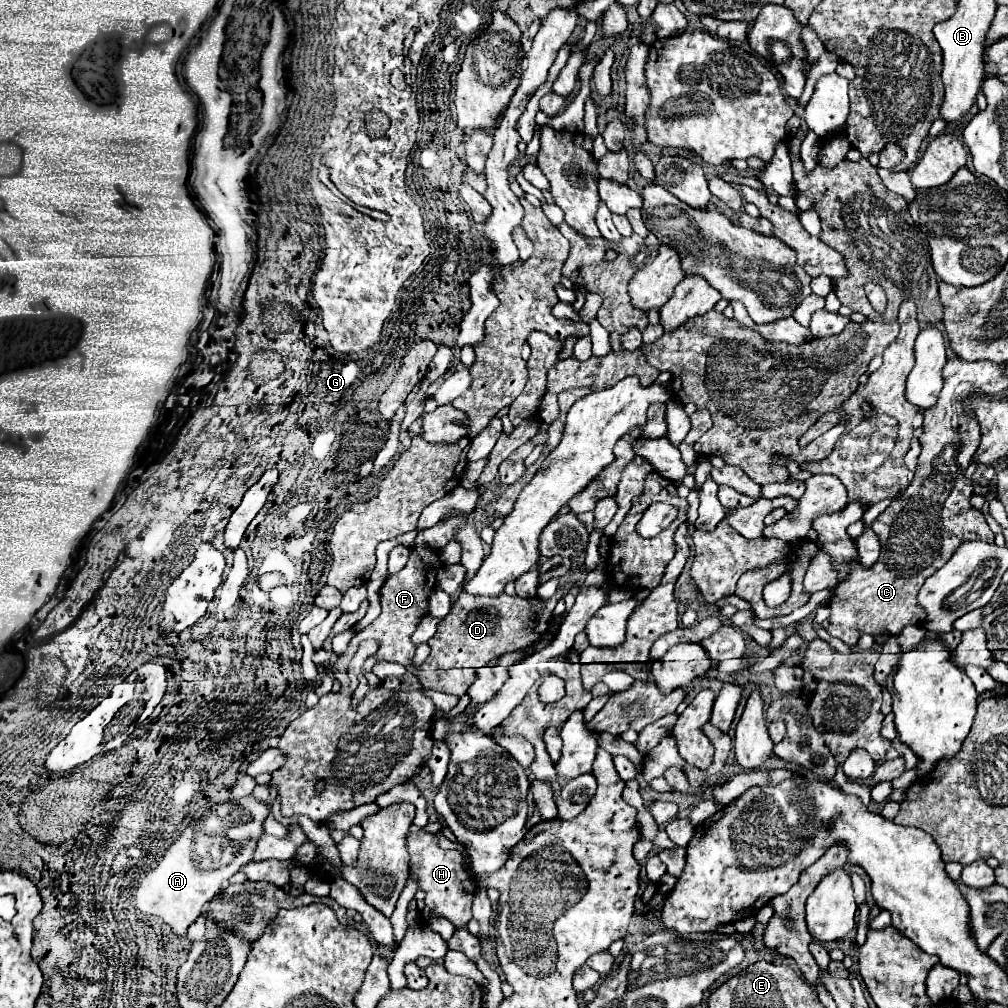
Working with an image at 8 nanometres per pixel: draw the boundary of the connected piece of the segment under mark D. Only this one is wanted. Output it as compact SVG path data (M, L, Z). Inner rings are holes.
M579 566L549 600L541 600L541 598L525 600L519 596L511 598L507 594L501 594L499 598L489 598L489 596L471 596L461 592L451 612L437 624L435 636L429 640L431 654L422 666L411 668L411 672L417 676L423 688L439 690L453 696L463 696L467 692L467 686L473 682L473 678L476 678L476 669L479 666L485 666L487 662L503 654L523 650L535 644L547 632L555 604L563 600L573 586L581 588L585 578L587 578L587 570Z

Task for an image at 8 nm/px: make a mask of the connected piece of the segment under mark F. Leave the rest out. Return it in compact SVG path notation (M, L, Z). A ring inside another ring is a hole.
M459 514L459 516L453 516L449 522L441 522L441 524L435 524L433 528L421 530L417 534L415 548L411 550L411 558L405 564L405 568L385 580L385 584L381 588L381 614L379 614L379 618L375 618L365 630L361 630L353 638L353 644L361 644L367 638L379 640L381 648L373 656L373 664L377 660L387 660L387 662L397 662L397 664L409 666L413 662L415 644L411 642L411 634L415 632L421 616L427 614L429 592L435 588L435 576L437 576L437 570L441 568L439 550L449 540L453 540L455 528L459 522L463 522L463 518L465 518L465 514Z

